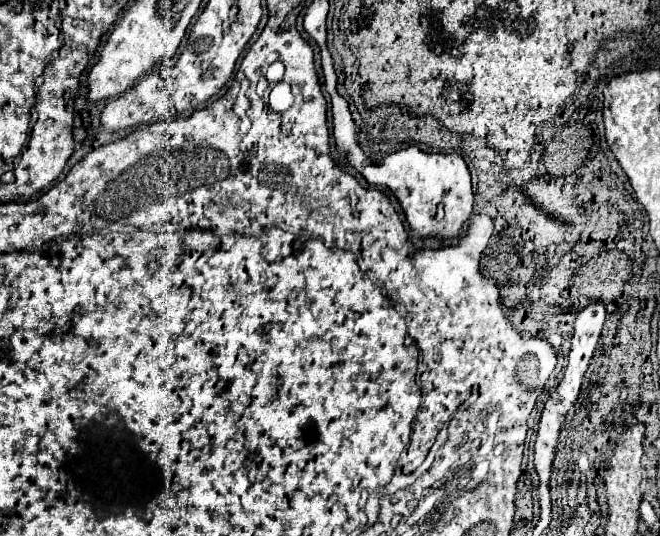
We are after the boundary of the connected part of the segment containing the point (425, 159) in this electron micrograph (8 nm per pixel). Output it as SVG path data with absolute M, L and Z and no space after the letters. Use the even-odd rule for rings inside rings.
M407 147L395 151L379 161L379 165L369 165L369 185L383 185L387 187L401 203L405 217L419 235L427 237L455 237L459 235L465 221L473 217L473 191L471 191L471 175L465 161L455 155L435 155L423 153L417 147ZM443 203L445 217L441 221L433 221L437 205Z

